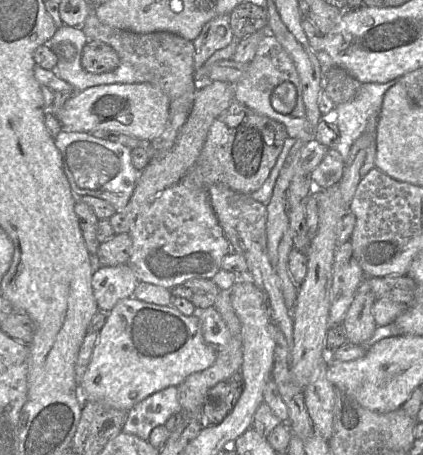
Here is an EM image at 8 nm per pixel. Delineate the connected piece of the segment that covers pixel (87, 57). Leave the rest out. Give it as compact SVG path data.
M91 40L83 48L81 63L89 73L112 72L118 68L120 62L117 52L105 42Z

